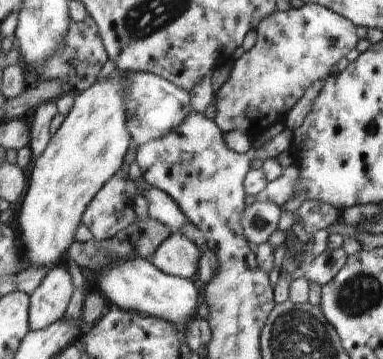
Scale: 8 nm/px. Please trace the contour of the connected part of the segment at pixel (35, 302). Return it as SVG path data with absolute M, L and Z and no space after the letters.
M64 262L52 266L30 294L29 321L33 331L60 321L73 298L72 277Z

